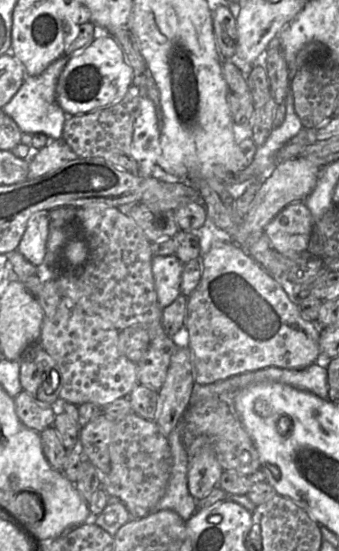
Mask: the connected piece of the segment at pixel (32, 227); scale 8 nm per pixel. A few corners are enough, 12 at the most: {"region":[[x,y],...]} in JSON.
{"region":[[50,211],[31,215],[17,249],[44,263]]}

